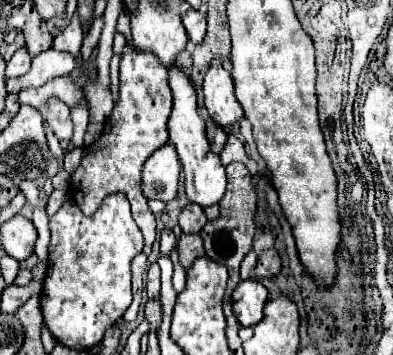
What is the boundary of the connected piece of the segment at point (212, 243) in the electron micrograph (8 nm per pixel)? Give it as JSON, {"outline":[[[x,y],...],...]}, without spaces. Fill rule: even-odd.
{"outline":[[[231,163],[227,165],[227,191],[223,199],[219,201],[219,217],[213,221],[207,221],[205,227],[201,229],[201,237],[207,249],[207,257],[219,263],[225,263],[229,269],[229,285],[227,291],[231,293],[239,285],[239,265],[245,257],[245,253],[251,249],[251,241],[255,235],[255,189],[251,185],[253,175],[247,171],[243,163]]]}

